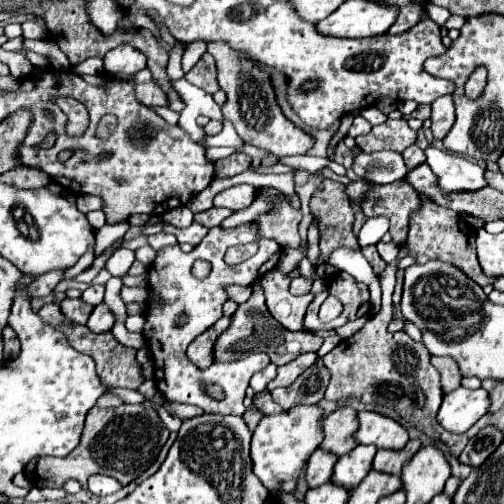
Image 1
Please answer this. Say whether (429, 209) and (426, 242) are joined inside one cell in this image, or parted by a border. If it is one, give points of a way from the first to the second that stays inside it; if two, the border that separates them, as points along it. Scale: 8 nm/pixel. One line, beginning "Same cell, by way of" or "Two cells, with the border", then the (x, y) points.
Same cell, by way of (425, 226)

